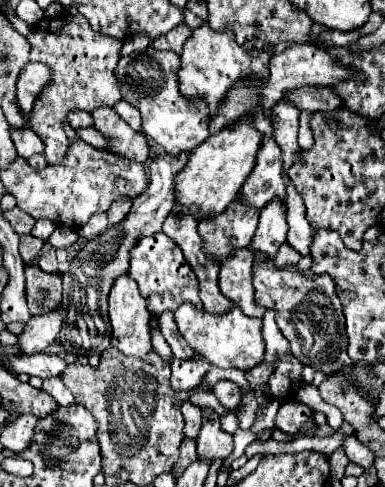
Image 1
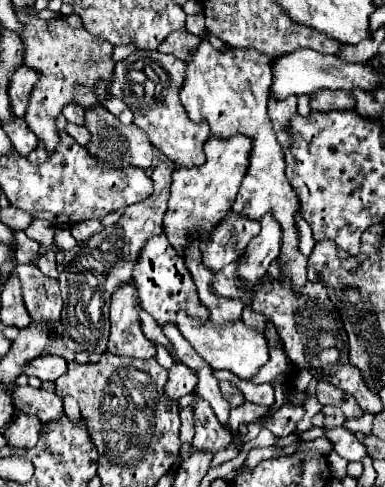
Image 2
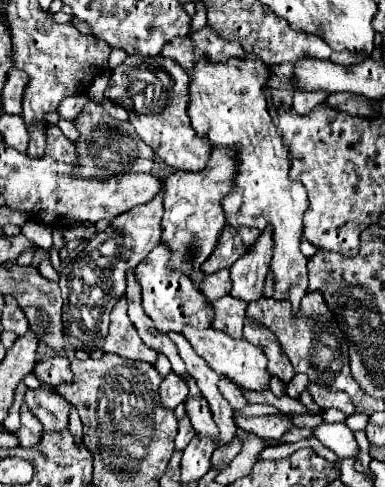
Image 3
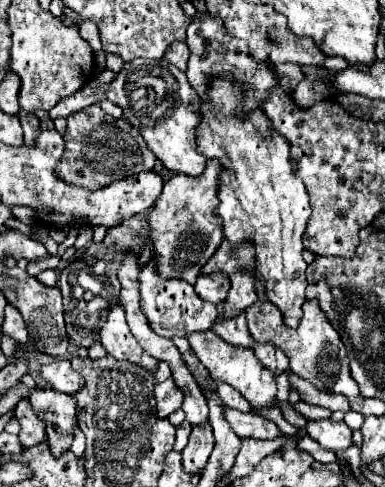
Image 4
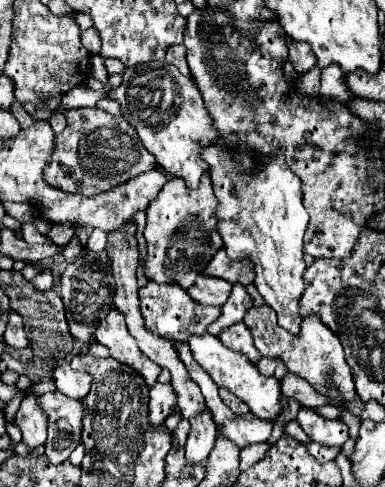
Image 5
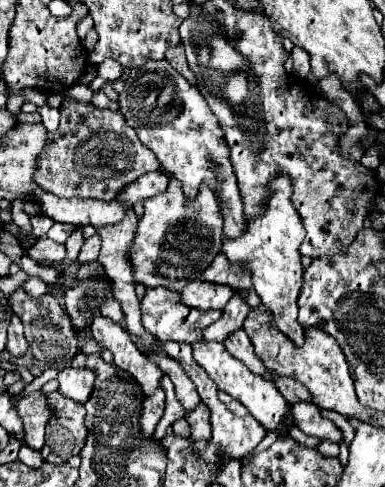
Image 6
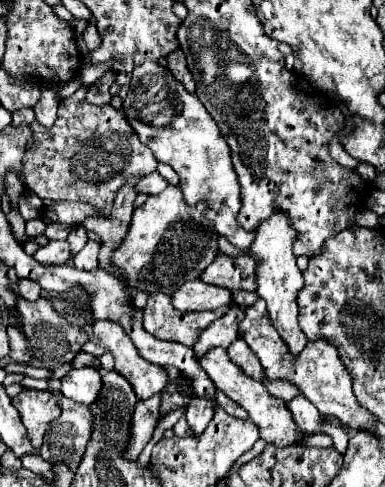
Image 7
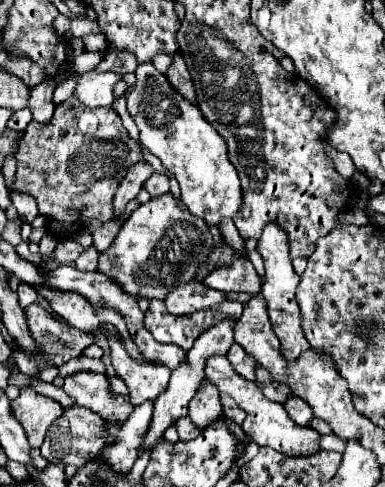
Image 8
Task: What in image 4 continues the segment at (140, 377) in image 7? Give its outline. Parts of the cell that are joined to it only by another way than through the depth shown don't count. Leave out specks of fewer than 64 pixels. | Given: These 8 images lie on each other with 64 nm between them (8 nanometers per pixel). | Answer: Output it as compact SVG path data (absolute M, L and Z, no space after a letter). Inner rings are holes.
M120 306L110 310L106 326L100 328L100 342L116 360L136 362L150 372L154 372L158 366L158 360L152 360L152 356L148 356L148 352L144 352L144 348L140 348L138 340L132 336L128 322L124 320L124 308Z

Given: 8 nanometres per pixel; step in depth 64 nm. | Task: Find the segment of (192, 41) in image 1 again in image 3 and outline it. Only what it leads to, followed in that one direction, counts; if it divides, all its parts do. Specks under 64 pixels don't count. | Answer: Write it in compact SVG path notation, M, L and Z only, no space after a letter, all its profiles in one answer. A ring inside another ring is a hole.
M256 56L232 58L222 64L208 64L198 60L194 76L188 86L188 116L200 136L210 138L210 146L240 146L240 168L236 188L224 198L226 220L232 226L248 226L264 230L266 224L274 226L274 258L270 270L274 274L274 298L290 298L292 310L298 312L300 300L308 290L306 258L300 252L302 214L308 208L308 196L302 184L288 180L288 148L280 130L268 114L264 86L270 78L270 68Z

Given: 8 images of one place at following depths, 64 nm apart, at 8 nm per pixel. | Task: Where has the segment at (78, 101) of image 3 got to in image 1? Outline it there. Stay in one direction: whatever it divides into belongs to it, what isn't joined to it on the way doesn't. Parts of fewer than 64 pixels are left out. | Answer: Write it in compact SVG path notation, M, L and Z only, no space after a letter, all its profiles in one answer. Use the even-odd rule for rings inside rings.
M80 110L72 112L68 120L70 120L70 126L74 129L91 127L94 123L90 113Z

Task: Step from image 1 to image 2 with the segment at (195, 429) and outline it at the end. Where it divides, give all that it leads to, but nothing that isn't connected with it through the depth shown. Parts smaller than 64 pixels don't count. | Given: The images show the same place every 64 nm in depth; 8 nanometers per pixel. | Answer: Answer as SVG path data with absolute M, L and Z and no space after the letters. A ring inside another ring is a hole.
M192 406L182 408L180 416L182 416L182 428L180 428L182 432L180 432L180 440L182 440L182 442L190 442L192 436L194 436L194 416L192 416Z

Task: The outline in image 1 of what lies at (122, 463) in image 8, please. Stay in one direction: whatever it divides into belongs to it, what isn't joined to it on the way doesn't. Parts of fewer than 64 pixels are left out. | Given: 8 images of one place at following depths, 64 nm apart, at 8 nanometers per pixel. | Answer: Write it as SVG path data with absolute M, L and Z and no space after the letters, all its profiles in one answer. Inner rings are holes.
M196 354L196 360L176 360L172 358L172 376L170 384L174 390L190 390L198 386L212 364L204 360L204 356Z

